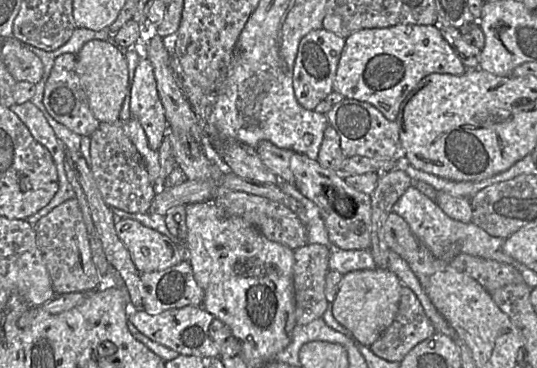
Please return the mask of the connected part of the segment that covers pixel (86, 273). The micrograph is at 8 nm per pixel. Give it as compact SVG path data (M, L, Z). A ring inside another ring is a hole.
M76 198L69 199L40 218L33 229L37 246L57 295L92 292L102 286L103 278L92 260L87 227Z

